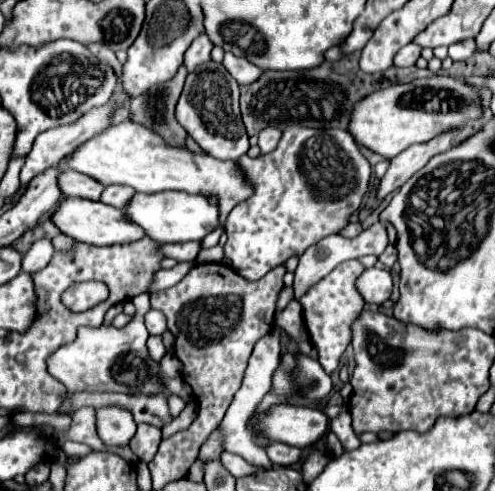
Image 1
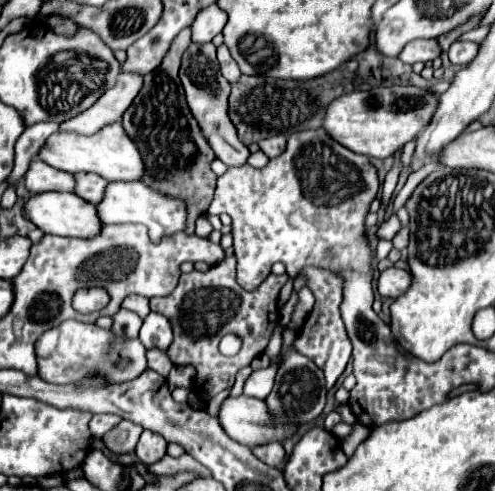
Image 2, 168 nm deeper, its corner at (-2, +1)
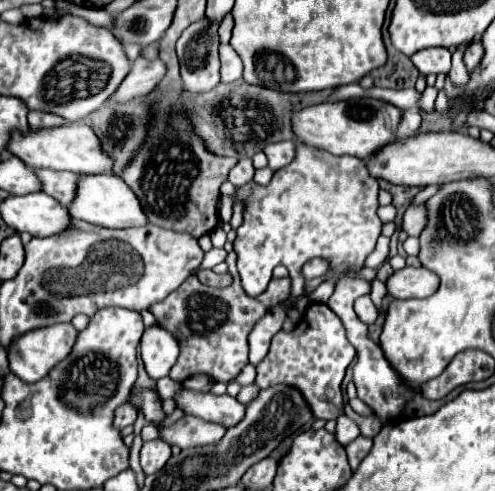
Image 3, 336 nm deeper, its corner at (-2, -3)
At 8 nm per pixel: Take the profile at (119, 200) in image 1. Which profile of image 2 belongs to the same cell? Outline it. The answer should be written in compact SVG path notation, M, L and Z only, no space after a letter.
M75 173L75 189L73 193L89 203L99 203L99 195L103 195L103 187L107 181L95 173Z

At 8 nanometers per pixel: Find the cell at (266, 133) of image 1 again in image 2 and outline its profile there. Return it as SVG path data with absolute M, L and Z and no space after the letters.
M275 135L275 137L267 137L263 141L259 141L259 149L269 157L277 157L285 151L285 143L287 143L287 137L285 135Z

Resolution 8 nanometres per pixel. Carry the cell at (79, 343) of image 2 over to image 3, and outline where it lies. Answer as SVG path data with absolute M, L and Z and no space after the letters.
M61 323L61 325L51 325L51 327L41 327L35 331L29 331L13 341L11 355L9 355L9 367L17 377L25 383L35 383L51 373L51 367L55 367L59 361L67 359L67 353L71 353L71 347L75 345L77 331L71 327L71 323Z

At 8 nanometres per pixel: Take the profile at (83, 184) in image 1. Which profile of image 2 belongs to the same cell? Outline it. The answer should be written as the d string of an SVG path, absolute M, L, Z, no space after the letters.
M31 159L27 173L23 175L25 189L29 193L39 191L71 191L71 173L49 167L43 161Z

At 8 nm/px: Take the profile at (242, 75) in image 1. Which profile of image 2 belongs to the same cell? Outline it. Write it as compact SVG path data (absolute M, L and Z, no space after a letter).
M221 45L217 49L217 59L219 59L219 65L221 65L221 73L223 77L229 81L229 83L235 83L235 79L241 77L241 71L239 71L239 65L235 63L235 59L231 57L229 49L225 45Z

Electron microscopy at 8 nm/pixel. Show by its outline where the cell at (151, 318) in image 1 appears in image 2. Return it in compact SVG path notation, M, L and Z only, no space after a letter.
M149 313L143 321L139 339L145 345L145 349L167 351L173 341L173 331L171 331L169 321L159 313Z

